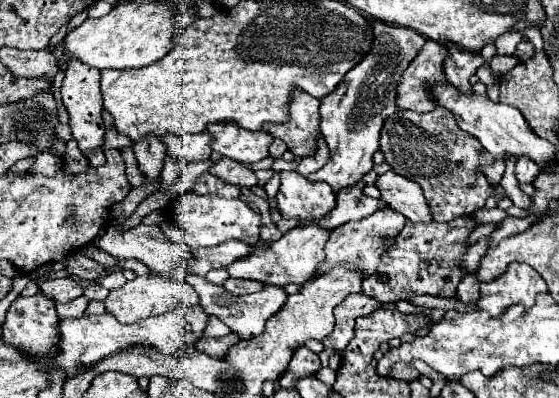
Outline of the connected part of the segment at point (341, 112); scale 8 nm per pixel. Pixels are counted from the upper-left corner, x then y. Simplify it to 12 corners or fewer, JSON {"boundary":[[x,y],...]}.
{"boundary":[[377,20],[371,52],[321,100],[335,194],[373,168],[399,78],[425,44]]}

